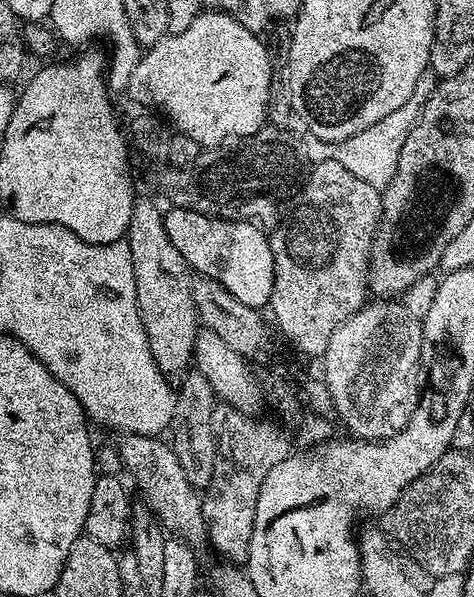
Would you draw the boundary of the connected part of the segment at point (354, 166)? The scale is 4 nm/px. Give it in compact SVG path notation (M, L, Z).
M431 71L426 72L418 79L418 83L414 83L414 95L410 95L410 99L406 99L406 103L402 103L402 107L398 107L398 111L390 111L390 115L386 115L386 119L378 119L378 123L374 123L374 127L366 127L366 131L358 131L358 135L345 141L313 140L311 144L313 151L316 152L315 160L342 163L342 167L346 167L346 171L358 175L358 179L362 179L362 183L370 183L370 187L383 191L398 171L398 155L402 155L406 135L410 135L410 131L416 126L422 107L426 103L426 99L430 99L437 84L436 74Z

